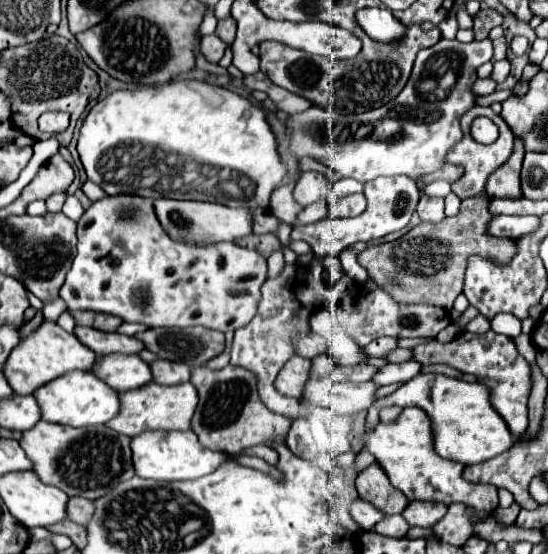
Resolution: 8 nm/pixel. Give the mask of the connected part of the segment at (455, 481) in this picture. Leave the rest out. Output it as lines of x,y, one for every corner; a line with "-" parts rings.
405,408
393,424
377,424
371,434
365,434
365,448
377,458
387,472
391,484
401,490
409,500
437,500
443,504
469,504
477,510
493,512
499,506
497,488
491,484
471,484
463,478
465,464
445,460
435,452
435,436
431,418
421,408

